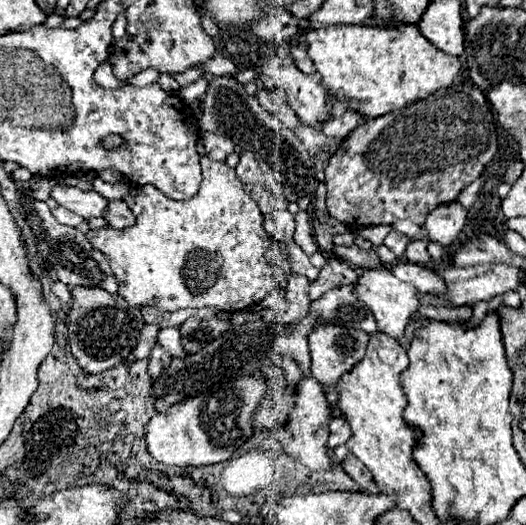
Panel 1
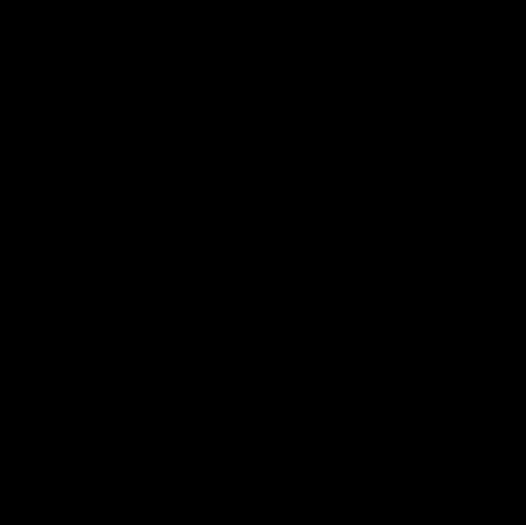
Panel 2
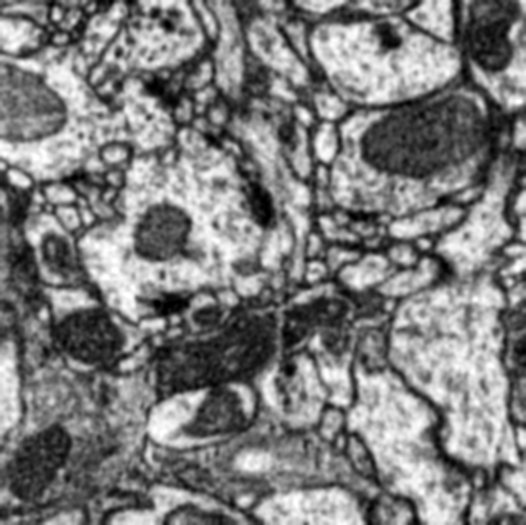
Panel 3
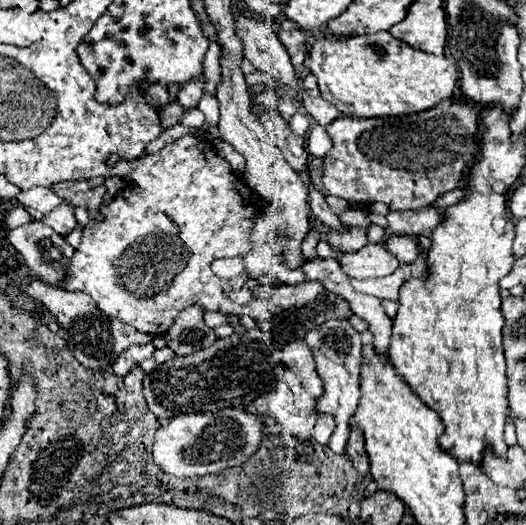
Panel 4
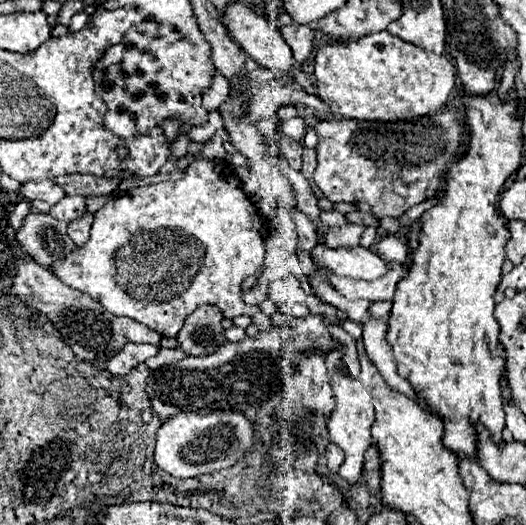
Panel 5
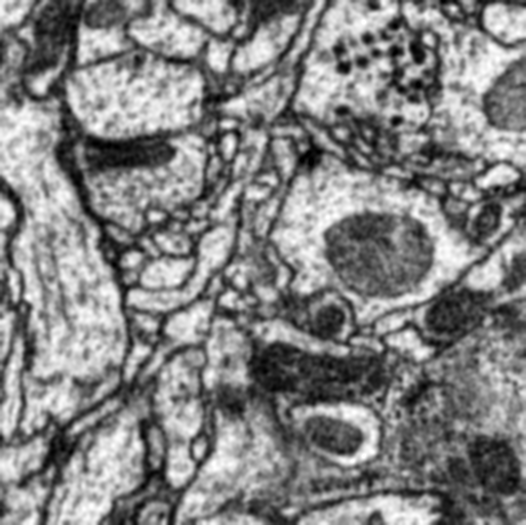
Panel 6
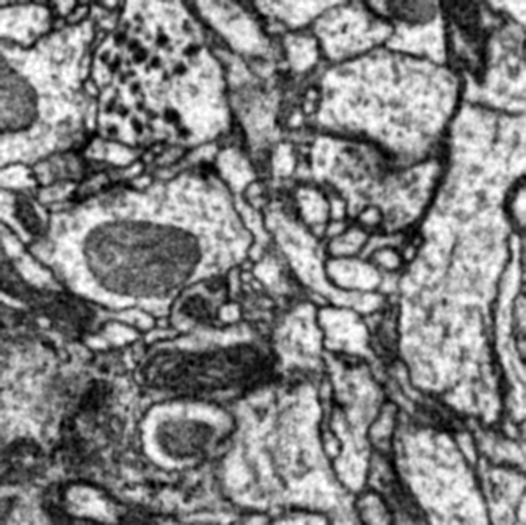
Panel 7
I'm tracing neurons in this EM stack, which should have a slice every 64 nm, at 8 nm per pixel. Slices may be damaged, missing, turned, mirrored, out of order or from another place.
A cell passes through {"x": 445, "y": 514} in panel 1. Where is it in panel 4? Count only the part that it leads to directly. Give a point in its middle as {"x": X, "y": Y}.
{"x": 446, "y": 340}

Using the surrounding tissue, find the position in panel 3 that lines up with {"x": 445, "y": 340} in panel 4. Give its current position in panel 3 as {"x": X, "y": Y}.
{"x": 445, "y": 329}

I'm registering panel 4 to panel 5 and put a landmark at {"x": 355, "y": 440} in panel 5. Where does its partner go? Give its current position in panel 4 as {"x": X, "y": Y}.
{"x": 344, "y": 415}

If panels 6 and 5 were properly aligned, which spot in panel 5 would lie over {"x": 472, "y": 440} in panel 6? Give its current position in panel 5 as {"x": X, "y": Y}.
{"x": 61, "y": 452}

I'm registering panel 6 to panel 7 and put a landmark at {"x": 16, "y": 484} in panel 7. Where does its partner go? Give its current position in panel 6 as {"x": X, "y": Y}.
{"x": 501, "y": 494}

